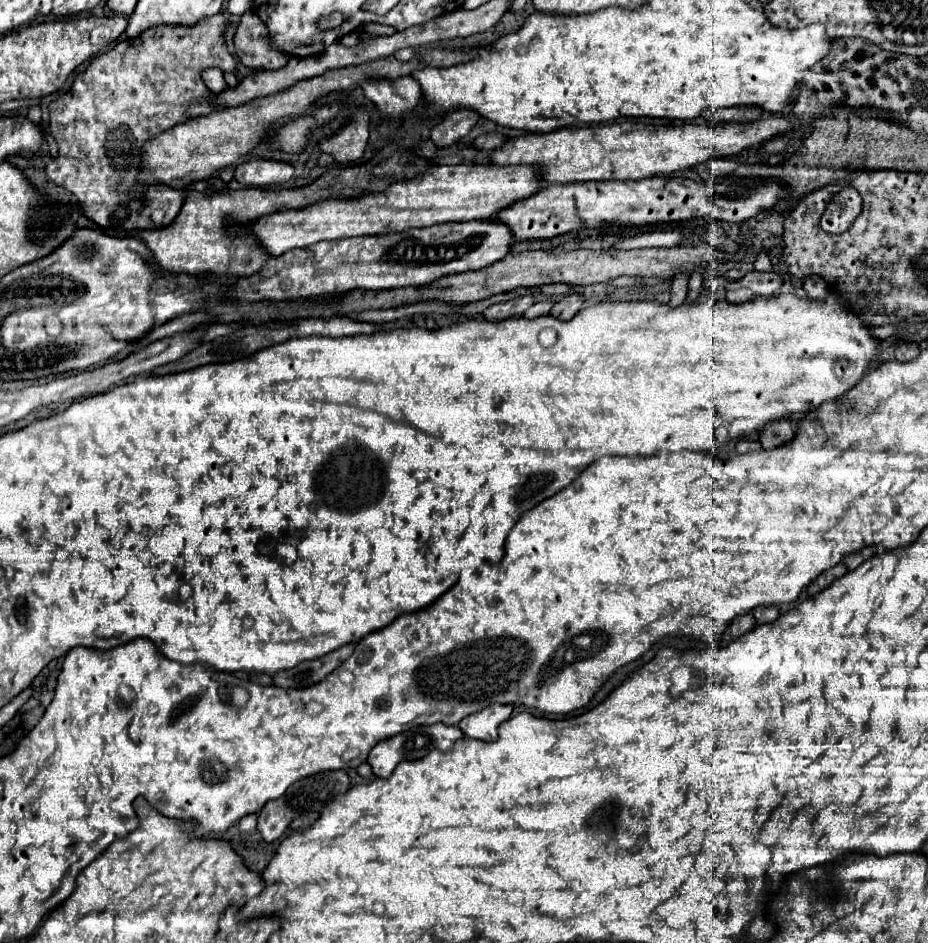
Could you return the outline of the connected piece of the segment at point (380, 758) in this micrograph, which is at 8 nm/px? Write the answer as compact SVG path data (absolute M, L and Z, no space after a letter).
M395 735L387 741L381 741L381 745L375 745L367 757L367 763L371 765L371 771L375 777L389 777L397 763L405 757L405 741L409 735Z

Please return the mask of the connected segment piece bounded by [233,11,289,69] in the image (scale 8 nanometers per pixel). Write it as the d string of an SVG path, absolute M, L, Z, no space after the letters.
M253 11L241 15L233 45L239 63L251 69L281 69L289 61L285 53L277 53L269 47L271 39L267 37L267 27Z

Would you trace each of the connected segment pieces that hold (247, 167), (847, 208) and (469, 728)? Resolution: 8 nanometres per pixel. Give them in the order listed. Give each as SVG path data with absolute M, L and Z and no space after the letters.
M251 159L235 169L235 179L243 187L267 187L279 185L293 177L293 167L279 161Z
M853 187L837 193L821 217L821 229L827 233L843 233L861 213L861 197Z
M489 705L469 717L465 717L459 723L459 729L479 741L495 741L497 739L497 727L509 719L513 707L511 705Z

